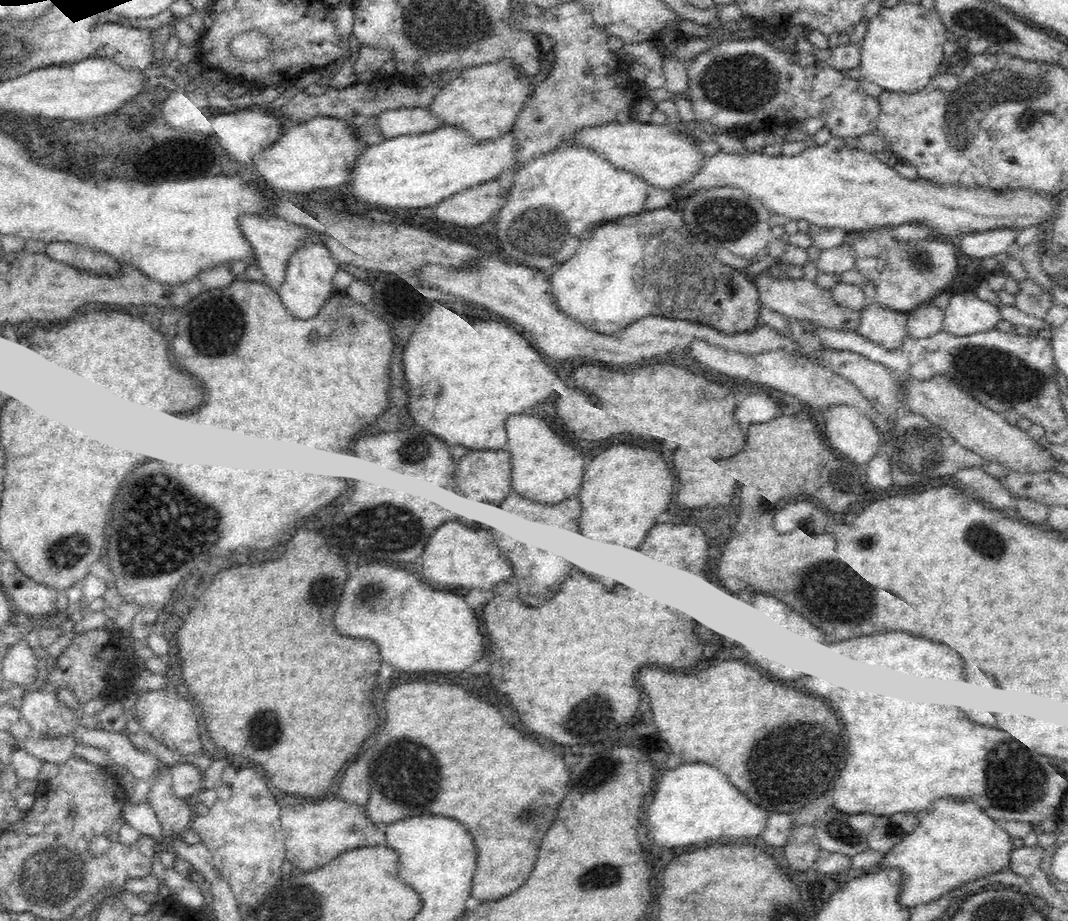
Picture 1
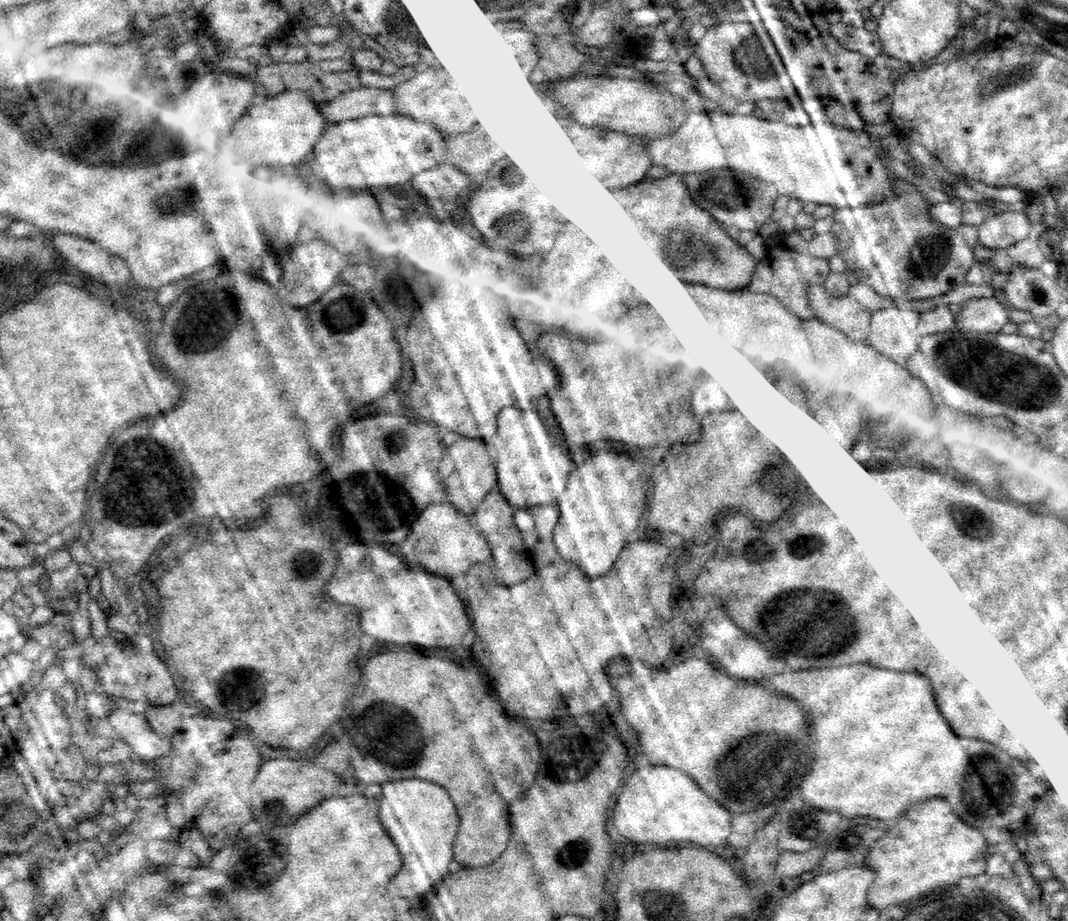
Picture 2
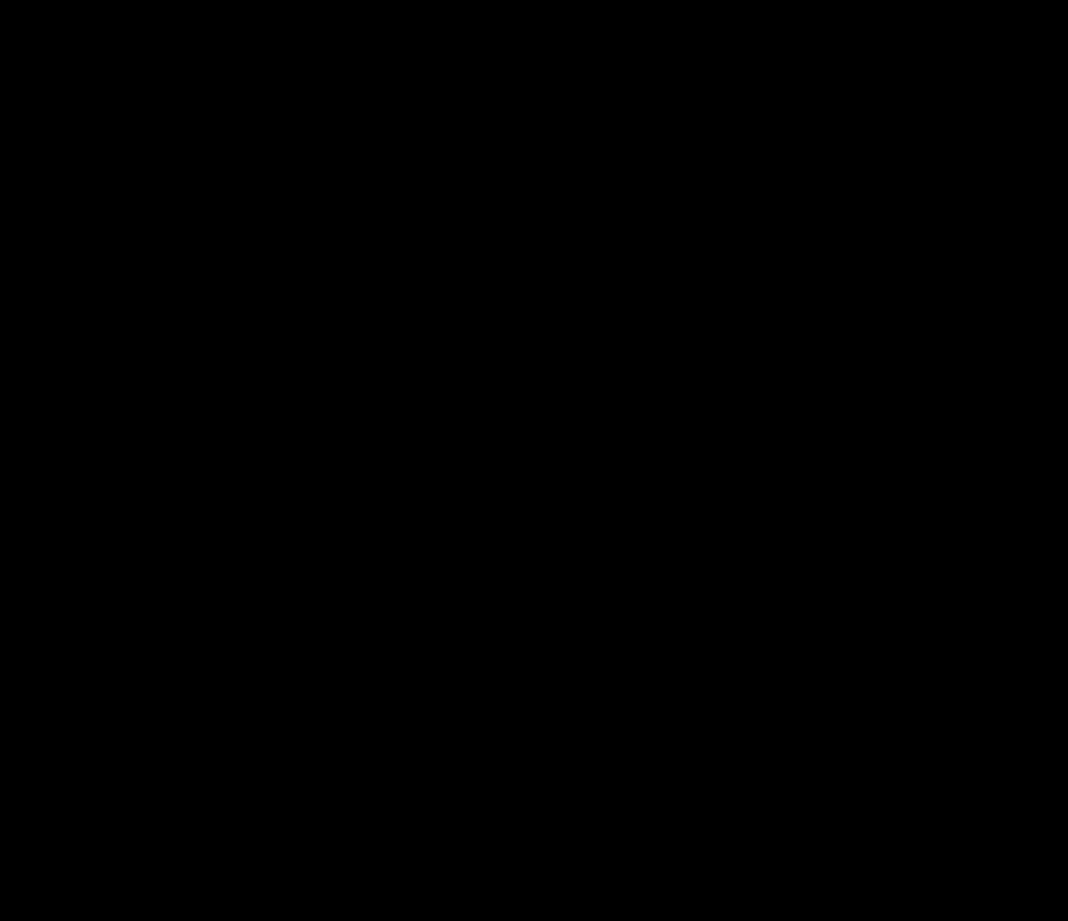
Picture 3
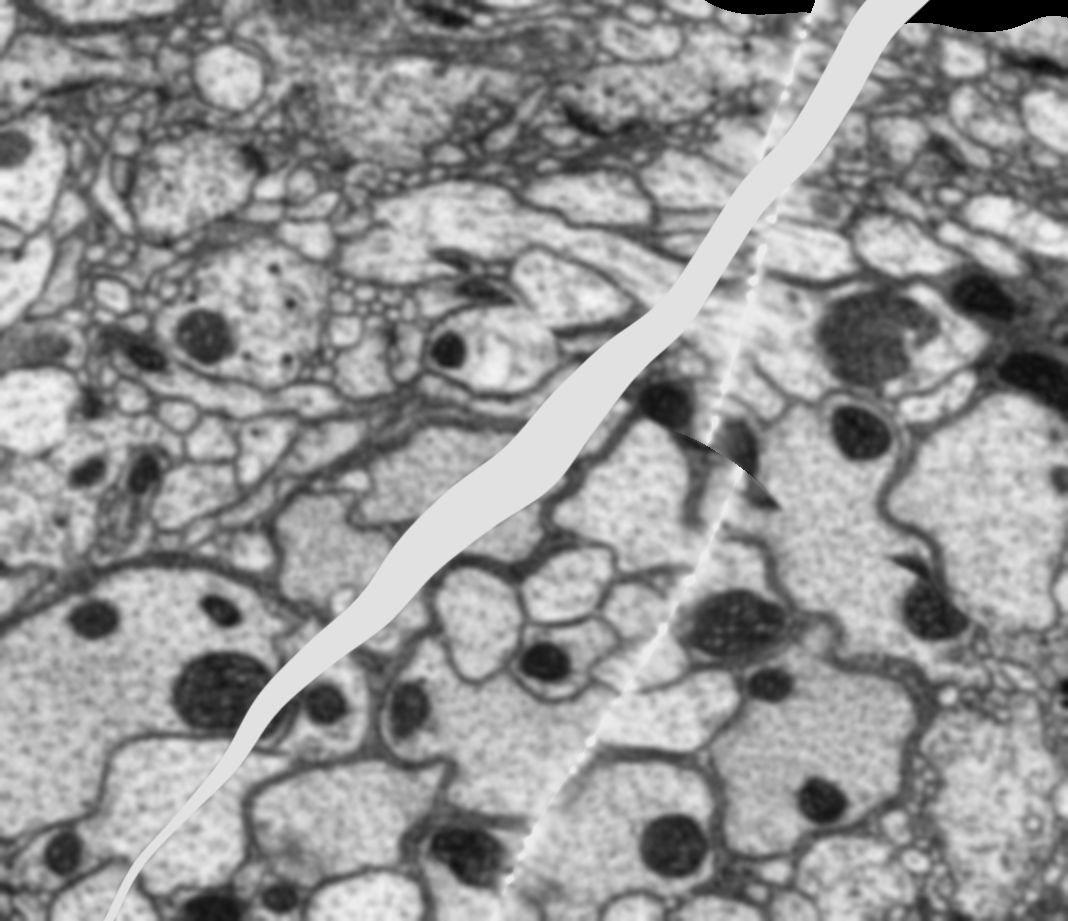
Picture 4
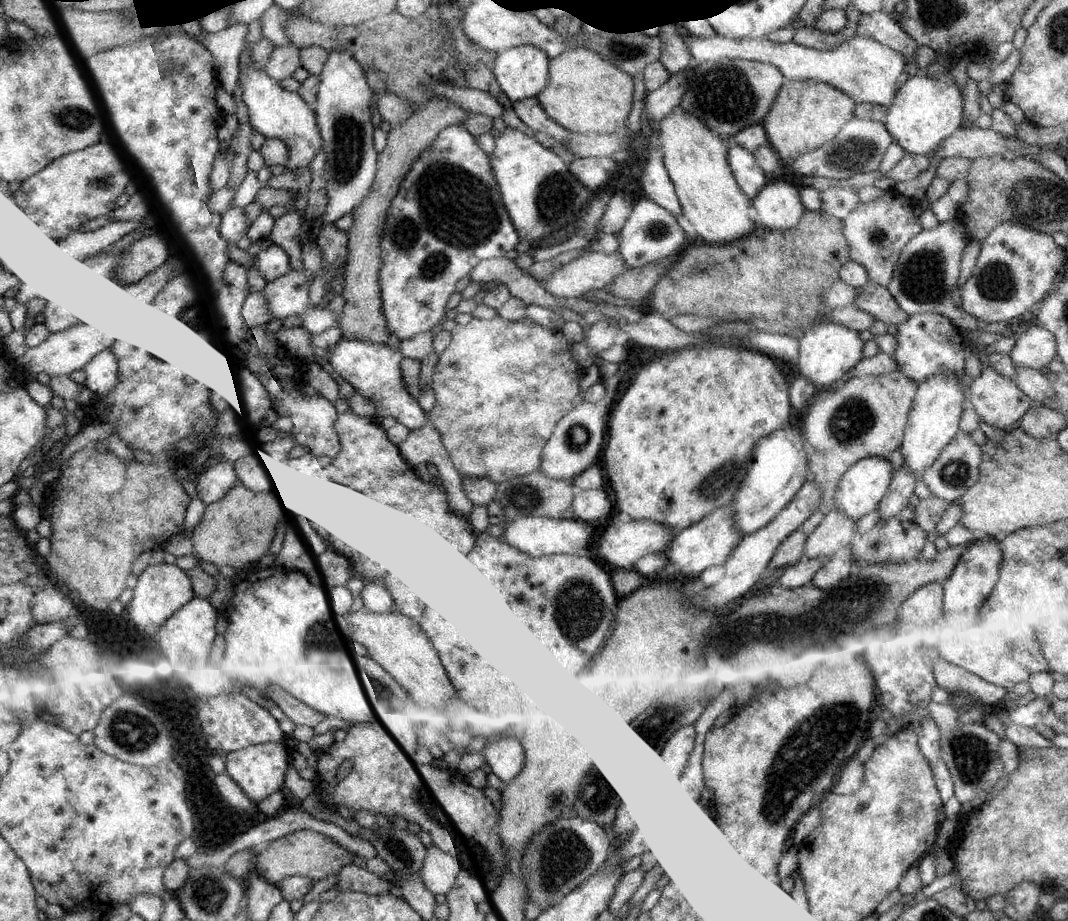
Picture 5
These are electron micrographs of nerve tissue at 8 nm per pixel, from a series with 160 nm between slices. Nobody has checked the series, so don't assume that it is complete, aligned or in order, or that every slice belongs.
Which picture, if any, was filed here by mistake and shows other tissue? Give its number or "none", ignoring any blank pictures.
5

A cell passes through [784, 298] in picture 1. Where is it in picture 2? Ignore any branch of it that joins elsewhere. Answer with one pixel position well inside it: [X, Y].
[844, 314]

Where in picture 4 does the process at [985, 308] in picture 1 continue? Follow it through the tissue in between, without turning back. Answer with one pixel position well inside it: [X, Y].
[130, 398]

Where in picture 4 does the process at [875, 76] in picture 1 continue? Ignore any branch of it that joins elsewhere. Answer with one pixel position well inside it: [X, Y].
[232, 80]

